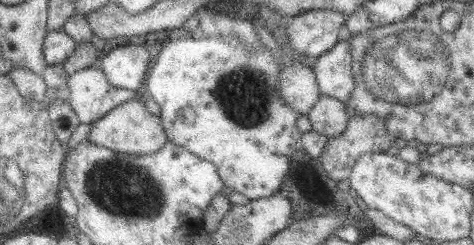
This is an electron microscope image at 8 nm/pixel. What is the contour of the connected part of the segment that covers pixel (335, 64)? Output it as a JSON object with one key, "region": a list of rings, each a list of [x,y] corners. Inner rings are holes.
{"region":[[[348,40],[337,41],[326,53],[310,61],[321,95],[333,97],[343,104],[354,89],[350,48]]]}

